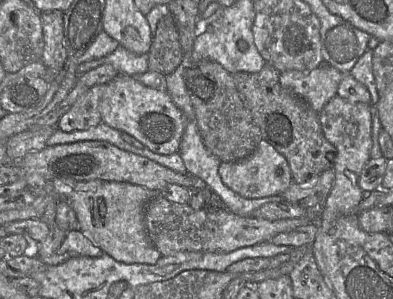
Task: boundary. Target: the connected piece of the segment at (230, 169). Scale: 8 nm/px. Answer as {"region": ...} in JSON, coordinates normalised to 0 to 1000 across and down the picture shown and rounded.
{"region":[[[674,468],[656,482],[636,522],[593,542],[562,542],[557,585],[575,622],[616,659],[639,666],[712,656],[746,609],[730,532]]]}

